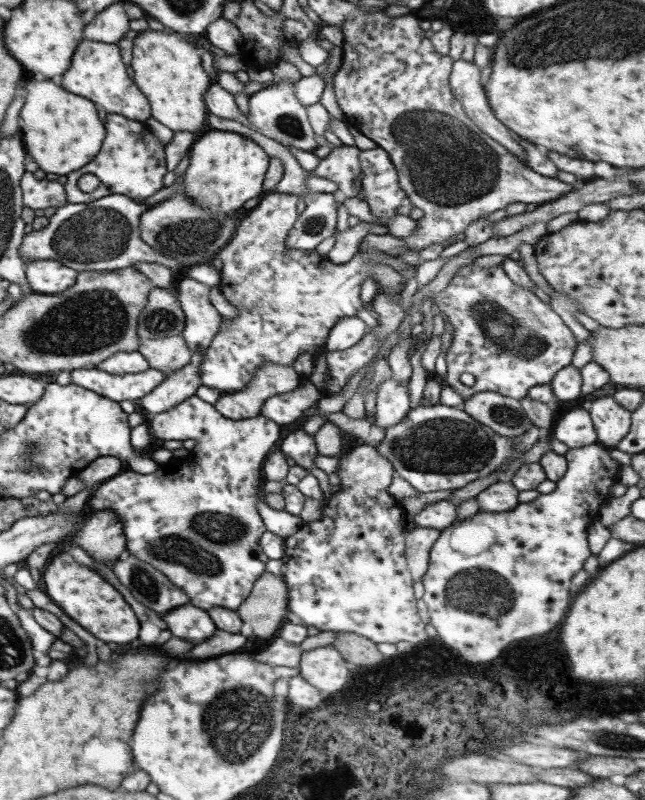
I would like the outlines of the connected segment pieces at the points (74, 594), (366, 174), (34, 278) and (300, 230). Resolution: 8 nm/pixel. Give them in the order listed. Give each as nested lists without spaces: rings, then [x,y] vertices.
[[[58,554],[52,556],[42,571],[44,593],[96,638],[116,644],[126,644],[138,638],[140,624],[130,604],[122,598],[122,594],[114,586],[110,586],[92,568],[78,564],[70,554]]]
[[[380,147],[360,151],[363,170],[362,198],[376,218],[396,216],[397,208],[406,197],[399,186],[397,168],[389,154]]]
[[[35,260],[26,264],[25,275],[34,293],[54,295],[70,288],[79,272],[55,260]]]
[[[307,193],[302,199],[306,208],[288,231],[285,245],[287,249],[307,251],[313,255],[322,240],[337,232],[339,202],[333,193]]]

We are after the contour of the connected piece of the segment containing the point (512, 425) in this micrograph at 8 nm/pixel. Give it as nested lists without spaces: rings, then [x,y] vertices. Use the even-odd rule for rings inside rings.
[[[476,392],[464,400],[464,411],[474,420],[489,426],[500,436],[520,440],[532,425],[523,411],[521,401],[498,392]]]

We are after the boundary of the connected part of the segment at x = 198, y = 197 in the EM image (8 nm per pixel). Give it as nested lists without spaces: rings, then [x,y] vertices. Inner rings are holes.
[[[207,129],[189,150],[190,163],[184,176],[184,196],[209,211],[229,214],[244,202],[262,197],[262,186],[269,167],[268,154],[254,140],[236,132]]]

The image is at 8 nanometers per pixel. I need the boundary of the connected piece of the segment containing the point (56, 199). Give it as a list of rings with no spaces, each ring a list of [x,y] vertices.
[[[25,171],[20,182],[24,207],[34,210],[60,208],[67,203],[65,186],[60,182],[38,180],[34,173]]]

